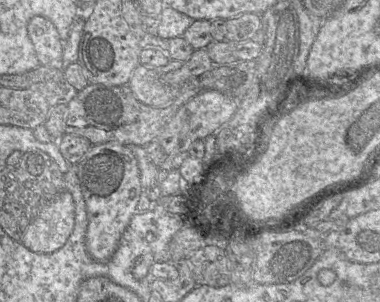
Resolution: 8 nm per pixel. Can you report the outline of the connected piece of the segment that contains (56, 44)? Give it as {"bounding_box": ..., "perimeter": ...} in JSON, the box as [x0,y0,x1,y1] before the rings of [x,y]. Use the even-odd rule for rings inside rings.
{"bounding_box":[27,16,64,69],"perimeter":[[[35,16],[29,21],[27,31],[40,64],[61,69],[64,42],[53,23],[43,16]]]}

